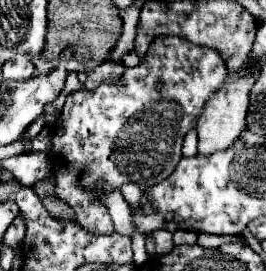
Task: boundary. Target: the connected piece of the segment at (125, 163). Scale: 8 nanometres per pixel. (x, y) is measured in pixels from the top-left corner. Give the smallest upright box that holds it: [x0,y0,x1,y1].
[49,36,225,234]

